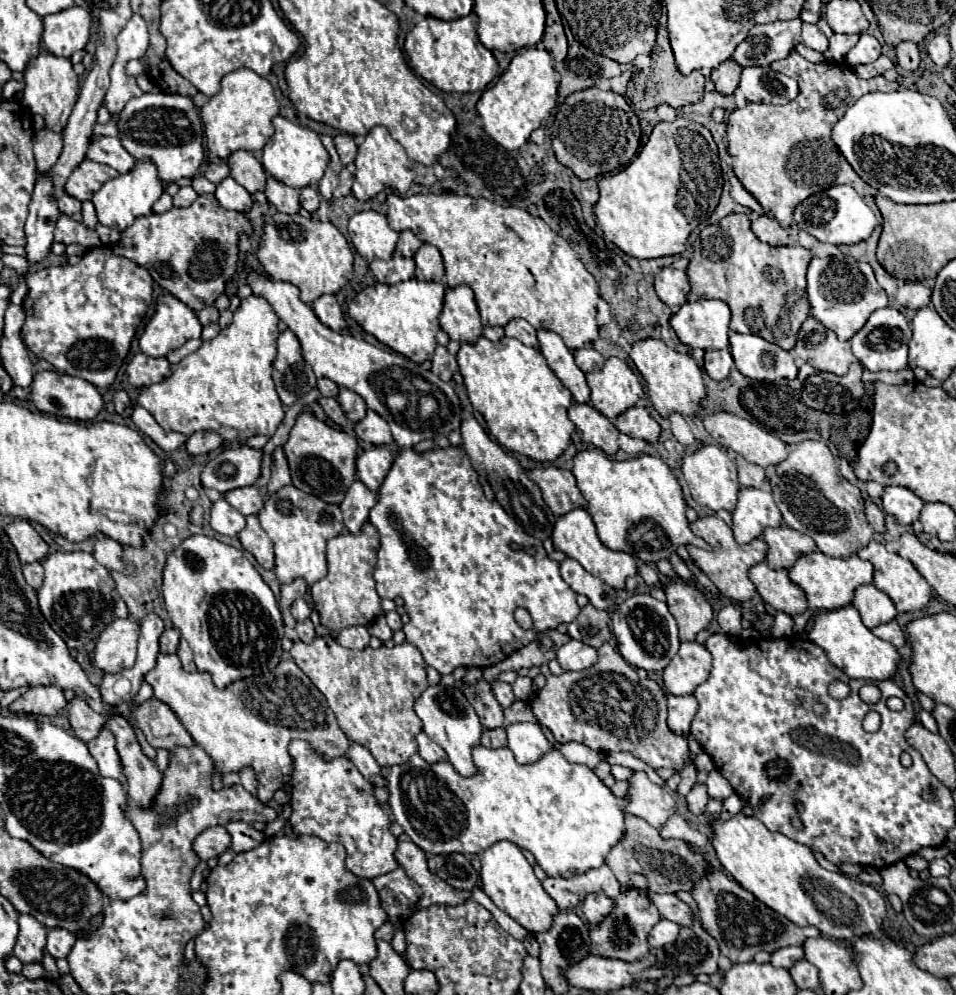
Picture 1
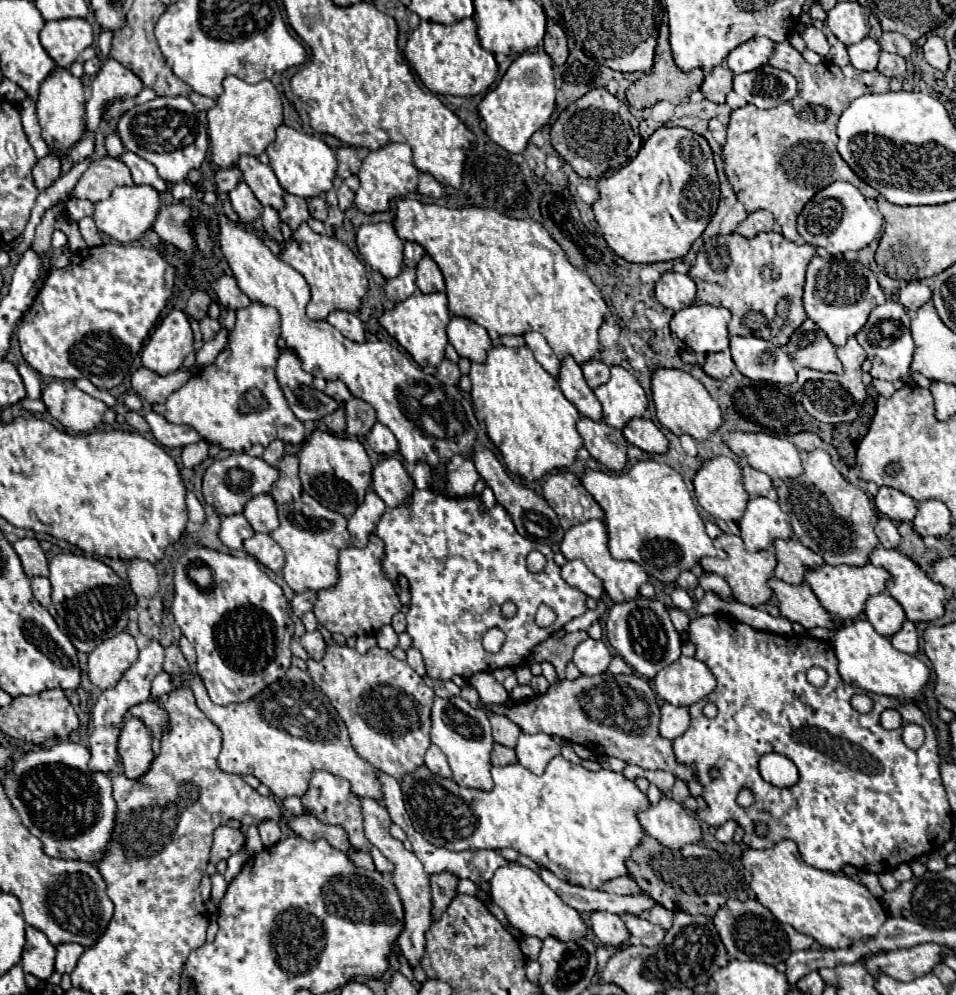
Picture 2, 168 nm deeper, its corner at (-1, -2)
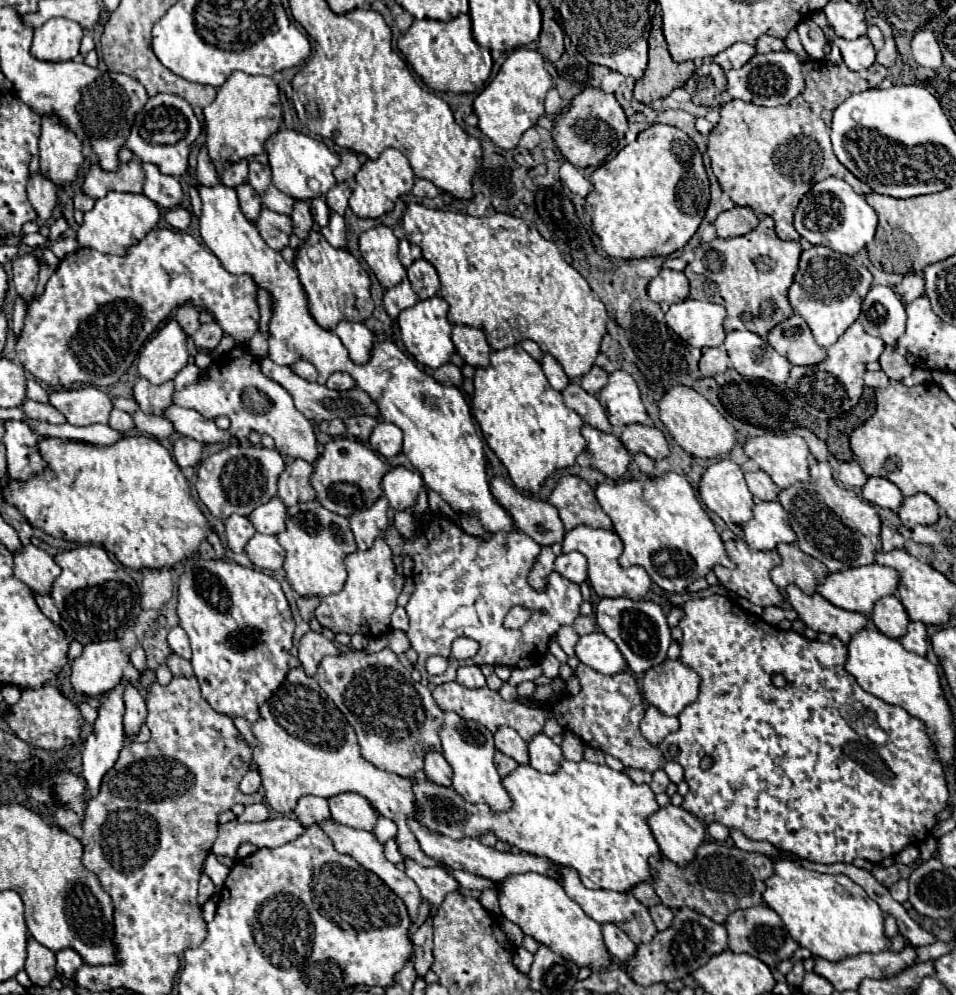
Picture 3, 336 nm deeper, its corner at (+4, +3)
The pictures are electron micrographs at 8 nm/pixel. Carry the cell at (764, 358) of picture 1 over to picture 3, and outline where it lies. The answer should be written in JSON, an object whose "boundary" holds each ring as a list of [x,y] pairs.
{"boundary":[[[749,330],[729,332],[725,338],[725,350],[733,368],[745,378],[769,380],[773,384],[781,384],[789,378],[791,362],[777,354],[765,338]]]}

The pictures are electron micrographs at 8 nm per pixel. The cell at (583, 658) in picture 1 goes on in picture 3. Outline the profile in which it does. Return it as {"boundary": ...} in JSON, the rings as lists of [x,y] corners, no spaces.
{"boundary":[[[593,632],[581,636],[575,646],[577,658],[601,674],[621,674],[627,672],[627,662],[621,650],[603,632]]]}

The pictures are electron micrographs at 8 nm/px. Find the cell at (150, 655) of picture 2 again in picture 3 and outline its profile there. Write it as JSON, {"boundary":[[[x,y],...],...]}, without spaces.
{"boundary":[[[121,680],[121,684],[117,688],[113,688],[107,698],[103,700],[101,708],[99,708],[99,718],[93,726],[91,736],[85,742],[85,750],[83,750],[83,778],[87,782],[87,792],[91,798],[95,798],[95,794],[99,794],[99,786],[103,776],[107,774],[107,770],[111,770],[111,766],[117,762],[119,752],[125,744],[125,732],[123,732],[123,712],[125,712],[125,704],[123,704],[123,688],[125,688],[127,680]]]}

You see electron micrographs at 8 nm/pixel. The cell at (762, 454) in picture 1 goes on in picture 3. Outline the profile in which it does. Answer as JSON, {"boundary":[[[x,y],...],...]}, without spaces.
{"boundary":[[[765,434],[745,444],[745,454],[755,460],[771,480],[785,490],[795,482],[811,482],[809,448],[801,436]]]}

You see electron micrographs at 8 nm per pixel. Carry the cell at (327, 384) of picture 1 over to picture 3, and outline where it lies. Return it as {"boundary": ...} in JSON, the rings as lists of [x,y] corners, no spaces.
{"boundary":[[[335,372],[327,380],[327,388],[331,388],[331,390],[351,390],[351,388],[355,388],[355,380],[349,374]]]}

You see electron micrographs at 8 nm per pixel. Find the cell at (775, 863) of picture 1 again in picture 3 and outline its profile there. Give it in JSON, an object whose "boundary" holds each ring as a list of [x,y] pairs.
{"boundary":[[[777,860],[763,900],[781,916],[791,938],[819,958],[839,960],[863,952],[883,952],[891,946],[891,940],[885,936],[883,910],[861,886],[843,874],[819,874],[795,862]]]}

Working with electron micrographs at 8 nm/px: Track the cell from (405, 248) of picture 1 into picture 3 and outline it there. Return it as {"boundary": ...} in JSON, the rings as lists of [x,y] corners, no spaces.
{"boundary":[[[401,240],[401,246],[399,246],[399,260],[401,260],[401,264],[405,266],[405,268],[409,268],[415,260],[419,260],[421,258],[421,250],[419,250],[419,246],[415,246],[415,244],[411,244],[411,242],[407,242],[407,240]]]}

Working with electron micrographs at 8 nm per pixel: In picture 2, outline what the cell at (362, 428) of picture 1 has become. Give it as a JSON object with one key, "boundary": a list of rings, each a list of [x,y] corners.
{"boundary":[[[374,423],[372,431],[366,435],[366,441],[370,445],[372,451],[376,453],[384,453],[384,455],[392,455],[398,449],[396,437],[392,435],[392,431],[388,431],[388,427],[384,427],[382,423]]]}

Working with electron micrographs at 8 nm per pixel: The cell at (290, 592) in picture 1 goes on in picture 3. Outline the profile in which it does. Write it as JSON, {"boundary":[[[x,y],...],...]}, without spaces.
{"boundary":[[[311,596],[311,598],[299,598],[297,600],[297,606],[299,606],[299,612],[301,612],[301,618],[305,622],[309,622],[313,616],[315,616],[315,608],[319,606],[321,598],[319,596]]]}

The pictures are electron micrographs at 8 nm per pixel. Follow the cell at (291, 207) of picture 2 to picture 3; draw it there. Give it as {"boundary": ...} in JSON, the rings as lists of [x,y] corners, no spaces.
{"boundary":[[[297,200],[295,208],[293,208],[293,214],[291,214],[291,220],[293,220],[293,234],[301,240],[307,240],[307,234],[311,232],[311,226],[313,226],[313,216],[311,216],[309,202]]]}

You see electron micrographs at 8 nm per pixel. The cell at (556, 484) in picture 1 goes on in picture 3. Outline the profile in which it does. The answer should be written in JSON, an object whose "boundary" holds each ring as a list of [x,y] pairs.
{"boundary":[[[563,476],[557,482],[549,502],[559,510],[567,532],[581,524],[587,524],[591,528],[613,530],[611,520],[607,518],[607,514],[603,514],[593,488],[583,478]]]}

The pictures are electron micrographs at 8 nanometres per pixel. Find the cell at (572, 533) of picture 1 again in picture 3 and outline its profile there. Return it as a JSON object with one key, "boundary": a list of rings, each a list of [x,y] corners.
{"boundary":[[[577,526],[571,532],[565,534],[563,540],[563,552],[581,552],[589,562],[589,584],[601,598],[631,598],[631,600],[643,600],[651,588],[651,578],[641,566],[621,568],[617,558],[623,552],[623,542],[619,542],[619,536],[609,530],[591,528],[591,526]]]}

